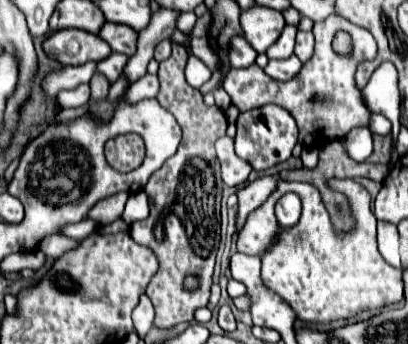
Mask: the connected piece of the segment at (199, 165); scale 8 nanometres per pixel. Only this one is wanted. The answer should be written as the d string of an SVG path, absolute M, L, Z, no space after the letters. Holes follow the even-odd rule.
M174 44L172 56L160 62L160 94L158 102L162 108L174 114L184 136L178 152L166 160L162 170L150 178L144 192L150 200L150 216L130 224L130 236L142 244L150 246L160 260L160 274L148 284L146 296L152 300L156 318L154 326L170 328L178 322L194 320L194 312L208 304L214 258L220 244L220 166L214 154L214 142L226 134L226 114L216 106L206 106L200 90L192 88L184 78L184 68L188 62L188 52L182 44ZM188 274L198 274L202 284L196 292L184 294L182 280Z

